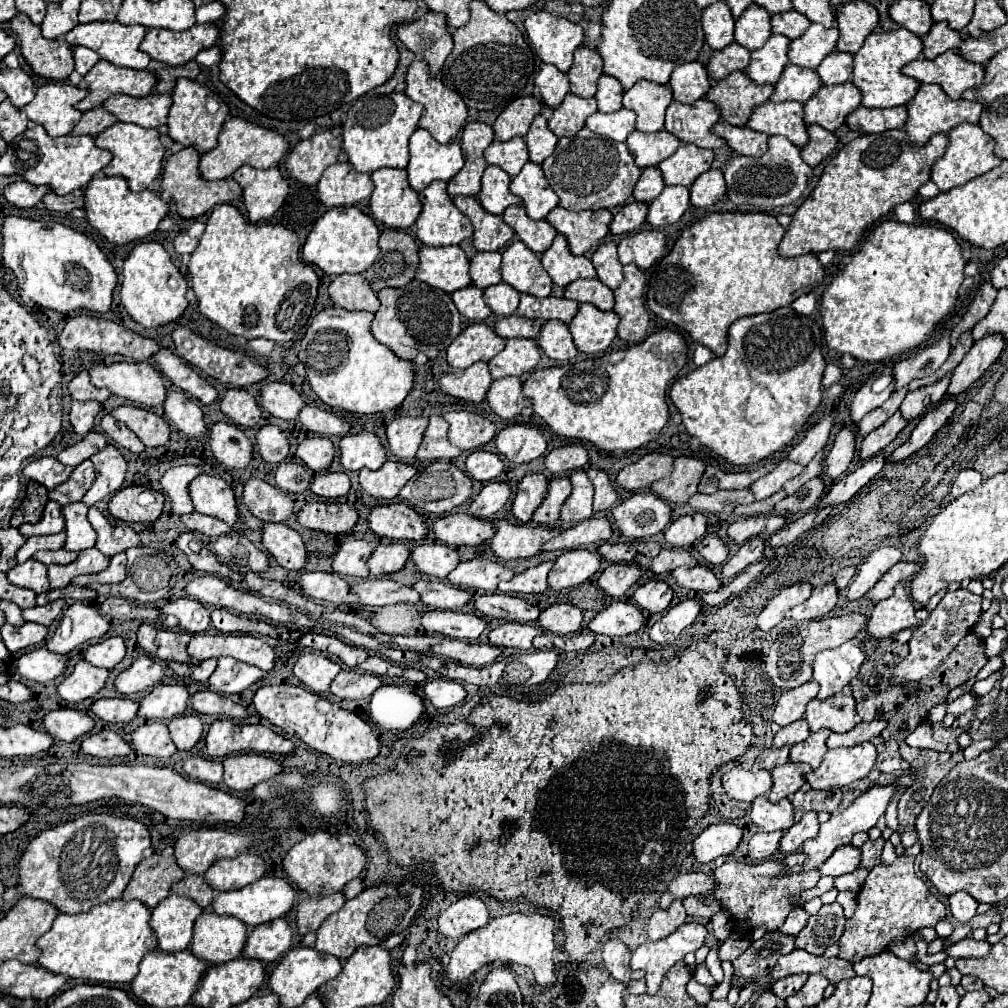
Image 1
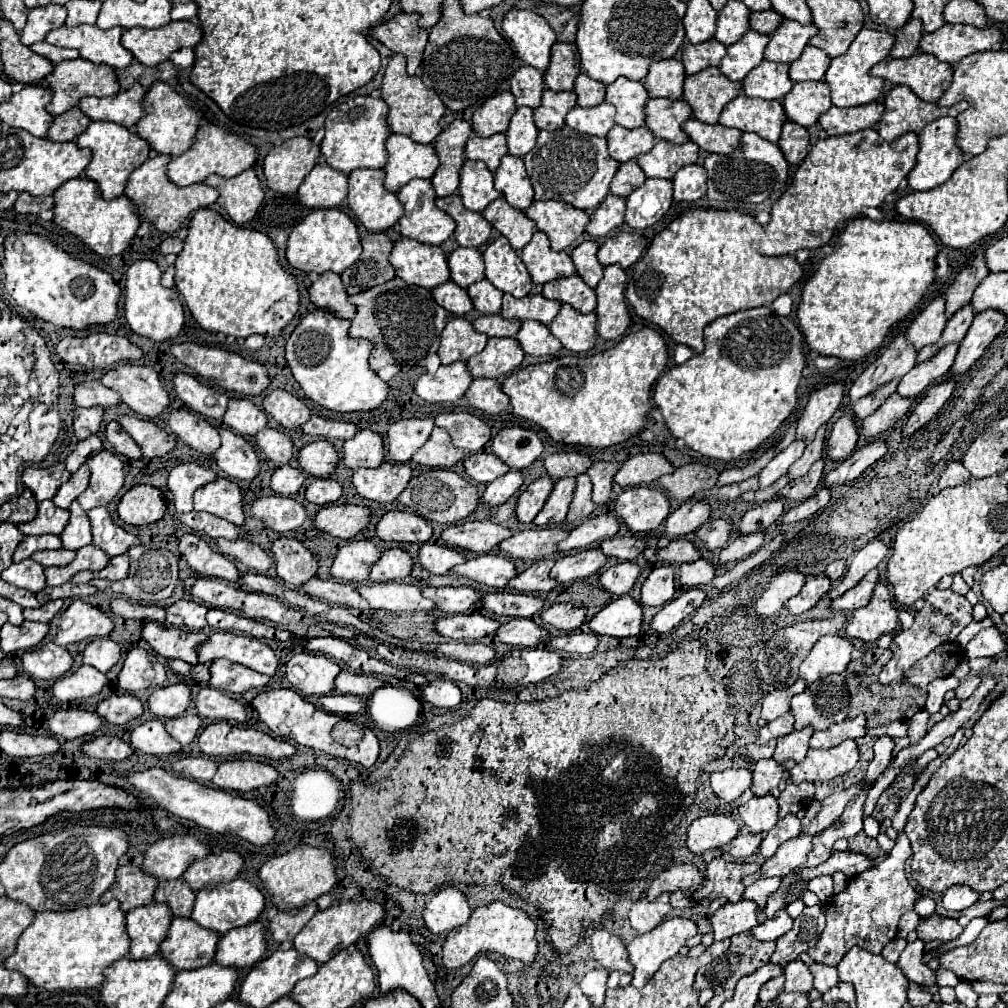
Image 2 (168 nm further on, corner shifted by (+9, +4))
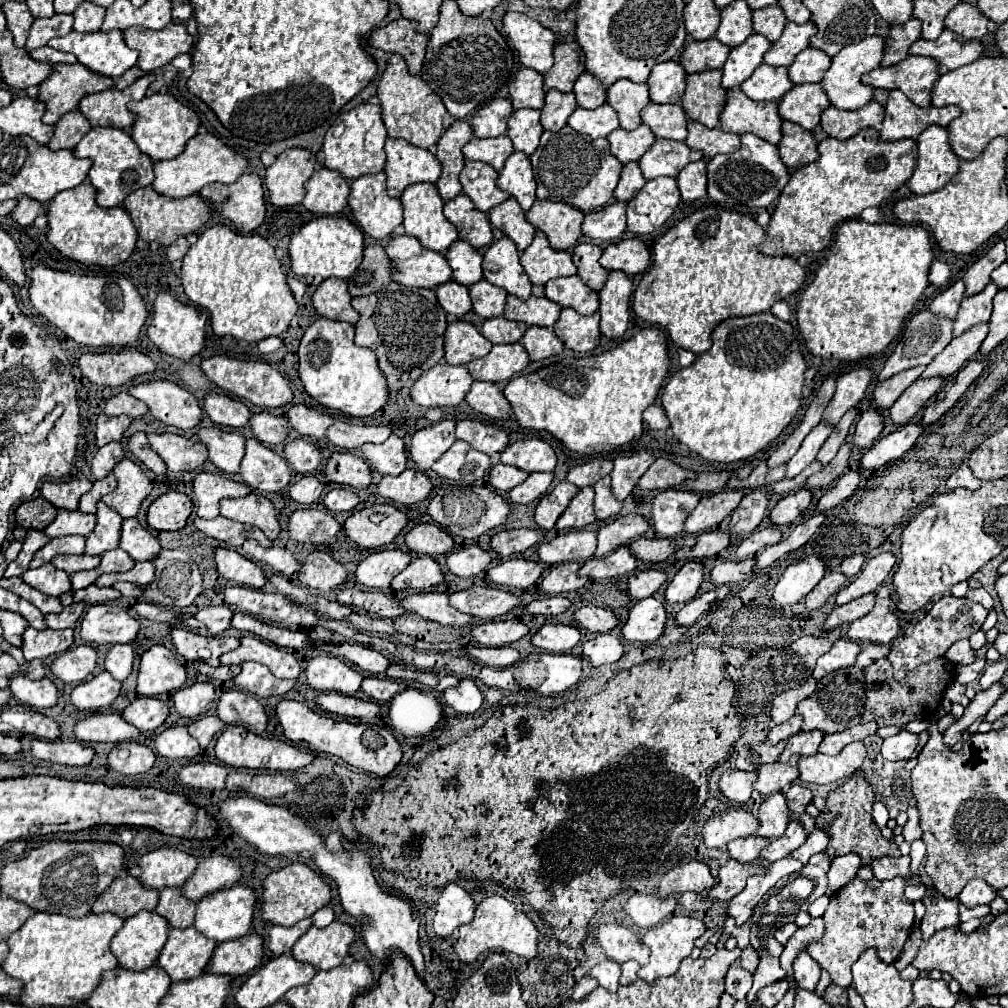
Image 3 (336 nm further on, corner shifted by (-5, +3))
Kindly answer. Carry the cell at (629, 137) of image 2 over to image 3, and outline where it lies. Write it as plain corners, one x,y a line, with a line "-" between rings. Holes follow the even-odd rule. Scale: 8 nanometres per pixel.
641,124
633,132
617,128
615,132
611,132
611,136
607,136
607,140
611,144
611,152
623,164
627,164
627,162
639,162
641,156
651,148
651,144
655,144
657,136
651,132
647,124

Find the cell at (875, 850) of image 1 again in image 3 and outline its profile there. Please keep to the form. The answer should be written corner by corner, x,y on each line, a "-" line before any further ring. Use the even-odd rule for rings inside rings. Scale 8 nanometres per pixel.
849,778
843,786
839,786
837,790
833,790
827,796
827,812
821,812
817,818
817,826
819,824
831,824
831,844
827,846
827,854
829,856
843,856
849,852
857,852
861,856
861,864
869,864
873,858
879,856
901,856
899,846
891,840
885,840
881,830
877,828
877,824
873,822
871,816
871,806
875,802
875,794
869,786
867,780
859,780
859,778

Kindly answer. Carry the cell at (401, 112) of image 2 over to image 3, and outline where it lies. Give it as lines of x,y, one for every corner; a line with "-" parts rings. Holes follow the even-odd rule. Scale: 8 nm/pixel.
393,54
389,58
387,68
385,68
379,88
377,88
377,96
381,100
383,122
387,126
389,138
403,138
421,148
433,148
439,142
441,134
445,132
443,116
447,114
447,108
445,108
443,100
429,88
429,84
425,80
409,74
403,56

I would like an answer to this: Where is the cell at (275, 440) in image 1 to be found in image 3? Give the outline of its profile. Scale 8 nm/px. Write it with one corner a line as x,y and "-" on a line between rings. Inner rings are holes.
295,438
285,444
283,456
289,462
289,466
299,474
311,474
317,470
321,454
315,444
307,442
305,438

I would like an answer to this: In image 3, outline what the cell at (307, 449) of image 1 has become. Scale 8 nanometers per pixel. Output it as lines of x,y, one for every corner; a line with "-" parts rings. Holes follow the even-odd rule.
333,452
325,464
325,478
333,484
363,488
371,484
371,468
353,452

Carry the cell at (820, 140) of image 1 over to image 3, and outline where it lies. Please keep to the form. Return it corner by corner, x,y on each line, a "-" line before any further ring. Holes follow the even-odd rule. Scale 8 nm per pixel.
785,122
783,138
779,142
779,154
789,170
797,170
817,160
817,140
809,130
801,128
799,124

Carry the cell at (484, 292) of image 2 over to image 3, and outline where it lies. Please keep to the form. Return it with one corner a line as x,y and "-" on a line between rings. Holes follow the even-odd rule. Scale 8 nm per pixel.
479,280
477,284
469,286
469,294
473,300
473,312
481,318
503,316
507,302
507,292
503,292
503,288
489,284
487,280

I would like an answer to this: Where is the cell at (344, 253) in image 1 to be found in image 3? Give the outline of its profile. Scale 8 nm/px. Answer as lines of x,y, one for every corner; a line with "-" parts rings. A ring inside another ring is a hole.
319,216
293,234
289,244
291,268
297,276
349,278
363,260
363,232
345,216

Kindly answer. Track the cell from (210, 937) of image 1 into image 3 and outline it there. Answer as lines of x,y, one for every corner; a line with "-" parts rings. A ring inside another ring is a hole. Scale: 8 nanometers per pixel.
171,928
165,948
157,964
171,976
173,982
191,980
205,972
217,942
201,936
191,928

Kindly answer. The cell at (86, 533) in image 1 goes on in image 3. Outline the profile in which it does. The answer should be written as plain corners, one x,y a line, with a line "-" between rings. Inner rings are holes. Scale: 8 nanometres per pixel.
103,502
97,504
97,524
93,532
85,538
85,552
87,554
101,554
105,550
113,550
119,544
119,526
121,516
107,508

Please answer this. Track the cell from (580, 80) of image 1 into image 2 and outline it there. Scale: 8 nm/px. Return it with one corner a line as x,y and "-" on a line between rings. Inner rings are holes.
555,43
551,47
551,63
543,73
543,81
551,91
571,91
575,77
581,73
575,43

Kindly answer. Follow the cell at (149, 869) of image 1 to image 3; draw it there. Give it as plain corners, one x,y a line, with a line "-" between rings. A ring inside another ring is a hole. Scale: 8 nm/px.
125,874
117,878
115,884
111,884
107,892
103,892
103,896
99,896
99,900
93,904
93,912
95,914
115,912
119,916
129,918
141,910
153,910
157,902
159,902
157,890
145,888
139,882
139,878

